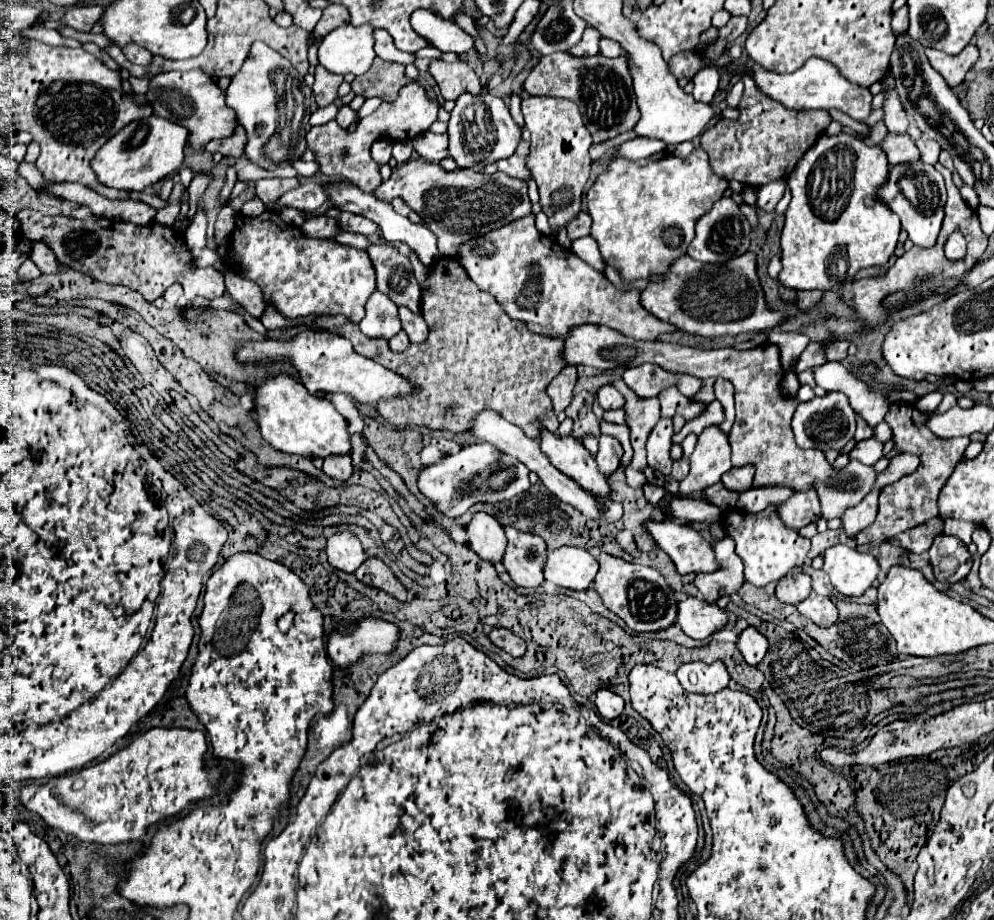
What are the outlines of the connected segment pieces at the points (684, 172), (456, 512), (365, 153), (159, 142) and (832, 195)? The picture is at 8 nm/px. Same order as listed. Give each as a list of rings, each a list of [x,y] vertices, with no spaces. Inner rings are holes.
[[[698,147],[688,157],[674,157],[670,153],[662,153],[658,161],[652,157],[644,157],[638,161],[616,159],[612,161],[594,181],[586,199],[590,199],[590,217],[592,229],[590,235],[598,243],[602,259],[616,267],[622,273],[624,281],[648,279],[650,275],[664,273],[674,257],[682,257],[694,239],[696,221],[706,215],[712,205],[724,195],[728,189],[728,181],[718,177],[708,161],[708,153]]]
[[[470,443],[456,453],[448,453],[440,461],[424,467],[418,475],[418,489],[430,503],[450,519],[464,515],[476,503],[502,503],[530,489],[528,467],[518,459],[498,453],[490,443]]]
[[[408,83],[398,99],[394,103],[382,102],[380,107],[372,114],[361,119],[355,132],[348,132],[338,127],[336,121],[330,121],[322,127],[312,127],[306,133],[306,145],[316,155],[316,163],[320,165],[320,173],[332,177],[340,175],[348,179],[354,185],[360,185],[358,189],[364,193],[372,193],[378,183],[382,183],[380,171],[376,167],[376,161],[370,157],[370,147],[378,139],[394,139],[394,141],[412,141],[414,137],[426,133],[430,125],[436,121],[438,107],[434,101],[428,99],[424,87],[418,83]]]
[[[148,117],[126,125],[118,131],[110,141],[104,143],[102,149],[90,161],[98,181],[104,187],[112,187],[118,191],[144,191],[148,185],[154,185],[168,177],[170,173],[178,171],[184,163],[184,145],[188,139],[188,131],[162,117]]]
[[[840,133],[836,137],[822,135],[810,151],[798,161],[798,167],[788,177],[792,201],[786,211],[782,229],[782,271],[778,281],[788,289],[822,289],[828,291],[864,267],[884,265],[896,249],[900,219],[884,203],[878,201],[876,189],[882,187],[888,175],[888,159],[880,147],[870,147],[860,137]]]

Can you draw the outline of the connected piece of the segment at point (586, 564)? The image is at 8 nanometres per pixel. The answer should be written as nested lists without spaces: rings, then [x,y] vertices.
[[[560,547],[550,551],[546,563],[546,581],[572,591],[586,591],[592,587],[598,573],[596,559],[578,547]]]

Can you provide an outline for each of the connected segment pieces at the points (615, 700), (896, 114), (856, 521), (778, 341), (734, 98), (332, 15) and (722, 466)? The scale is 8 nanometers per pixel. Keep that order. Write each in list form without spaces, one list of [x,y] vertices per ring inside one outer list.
[[[600,689],[596,693],[594,705],[604,719],[616,719],[624,711],[624,699],[620,695],[616,695],[612,689]]]
[[[884,89],[884,123],[890,133],[906,133],[908,129],[908,117],[906,111],[898,99],[898,93],[894,89]]]
[[[870,491],[864,501],[860,501],[856,507],[848,509],[840,519],[842,519],[842,529],[846,531],[848,537],[856,537],[862,529],[874,523],[876,513],[878,513],[878,493],[880,491]]]
[[[772,331],[770,337],[768,337],[768,343],[778,345],[784,372],[788,373],[790,372],[790,361],[804,351],[804,347],[808,345],[808,337],[802,335],[802,333],[778,333],[778,331]]]
[[[738,81],[738,83],[728,91],[728,95],[726,95],[726,103],[732,105],[732,107],[738,107],[738,103],[740,103],[740,99],[742,99],[742,91],[744,91],[744,83]]]
[[[328,5],[324,9],[324,13],[322,13],[322,19],[314,27],[314,43],[318,43],[330,31],[334,31],[336,27],[346,25],[346,23],[350,23],[350,13],[346,11],[346,7],[342,7],[342,5]]]
[[[706,427],[700,437],[694,453],[690,455],[690,473],[680,483],[684,493],[704,491],[706,487],[720,481],[724,473],[732,469],[730,463],[730,443],[728,437],[718,431],[718,427]]]

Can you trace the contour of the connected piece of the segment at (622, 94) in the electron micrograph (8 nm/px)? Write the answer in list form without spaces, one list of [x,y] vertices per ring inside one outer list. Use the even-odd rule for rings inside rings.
[[[552,53],[542,57],[540,63],[530,71],[524,89],[530,95],[548,95],[574,101],[582,111],[594,143],[604,143],[624,131],[632,131],[640,119],[626,57],[606,59],[602,55],[572,57],[568,53]]]

